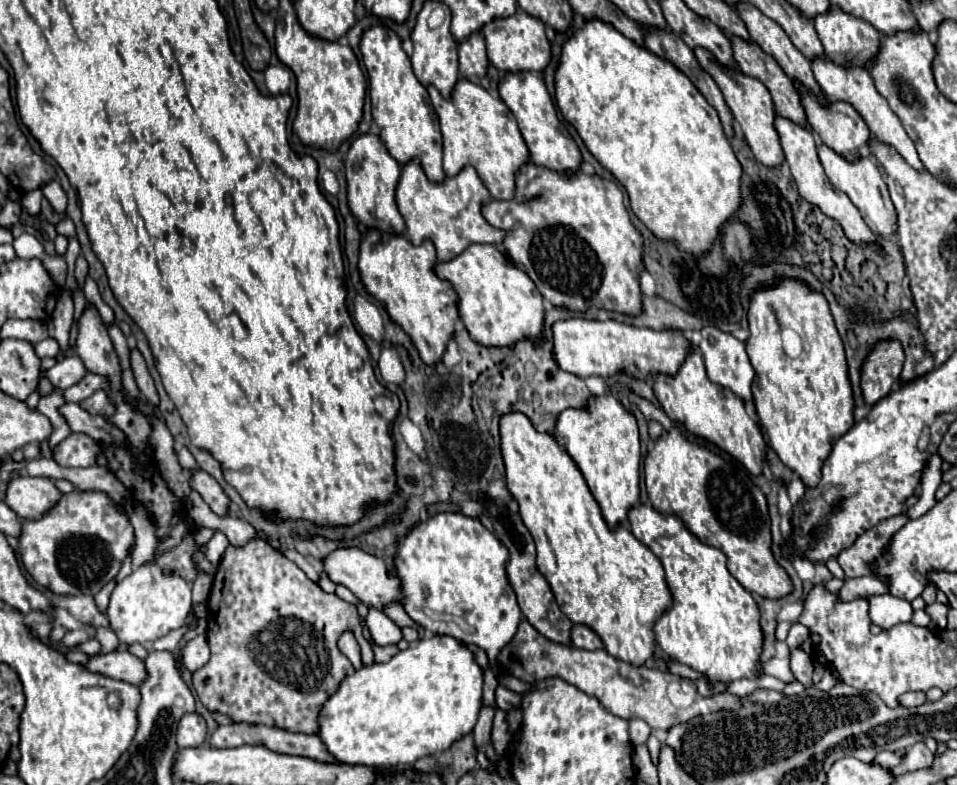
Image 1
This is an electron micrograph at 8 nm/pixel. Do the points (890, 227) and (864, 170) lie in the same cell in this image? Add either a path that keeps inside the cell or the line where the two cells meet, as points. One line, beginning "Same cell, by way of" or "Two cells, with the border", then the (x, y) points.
Same cell, by way of (859, 185)

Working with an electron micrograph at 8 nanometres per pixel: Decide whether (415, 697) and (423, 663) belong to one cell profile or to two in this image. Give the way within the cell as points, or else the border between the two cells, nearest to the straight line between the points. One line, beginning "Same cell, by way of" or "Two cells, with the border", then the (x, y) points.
Same cell, by way of (420, 680)

